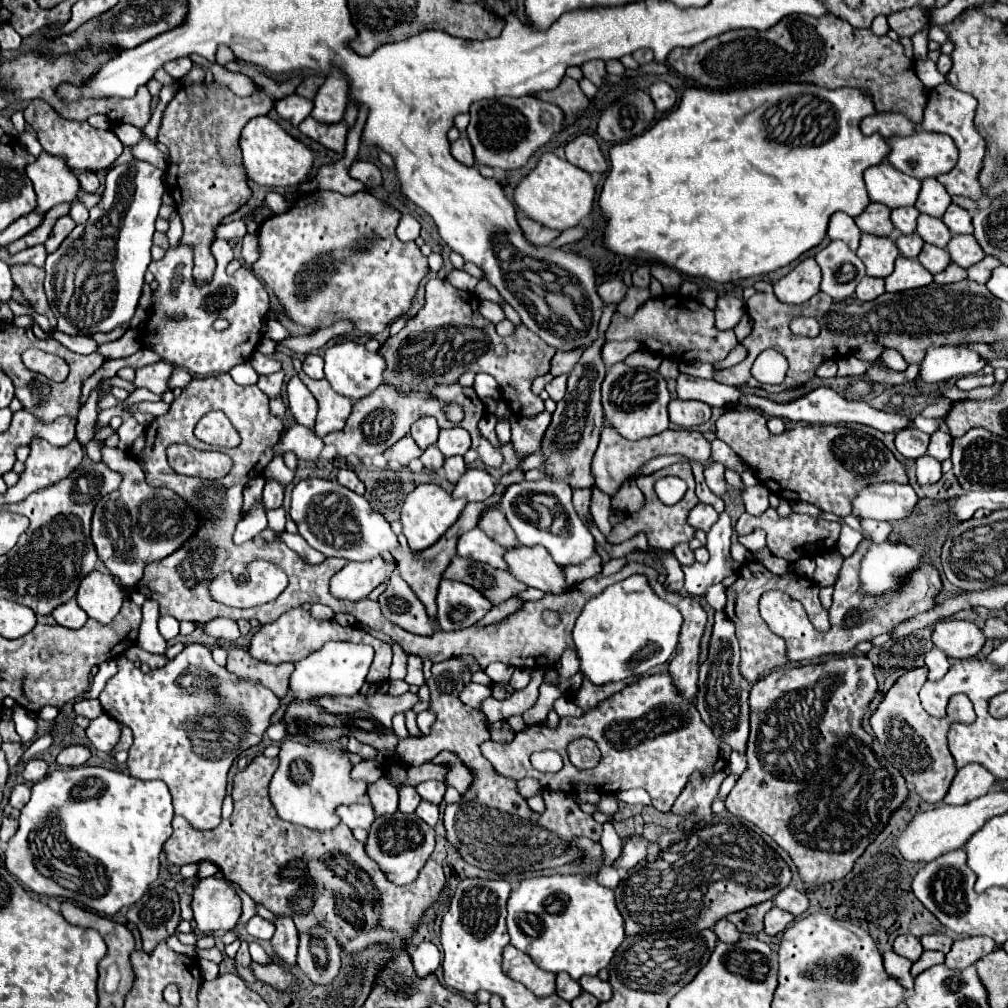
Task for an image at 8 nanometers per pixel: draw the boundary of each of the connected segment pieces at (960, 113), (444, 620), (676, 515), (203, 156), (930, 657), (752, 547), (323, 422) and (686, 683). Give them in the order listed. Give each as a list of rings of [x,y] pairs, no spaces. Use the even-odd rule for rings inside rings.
[[[943,83],[935,89],[929,91],[929,103],[925,107],[925,119],[921,123],[921,127],[925,131],[939,131],[949,135],[957,149],[959,149],[959,161],[957,167],[945,175],[939,175],[939,183],[947,189],[949,195],[963,195],[969,197],[973,201],[979,201],[983,197],[987,197],[983,185],[979,183],[979,171],[983,165],[983,157],[985,157],[985,139],[977,133],[975,125],[973,125],[973,117],[975,117],[975,109],[977,109],[977,99],[969,93],[963,93],[955,87],[951,87],[949,83]]]
[[[443,579],[439,583],[437,607],[437,623],[441,631],[457,631],[481,621],[493,603],[471,585]]]
[[[679,461],[679,463],[675,463],[675,465],[671,465],[671,467],[665,467],[665,469],[657,471],[657,473],[653,473],[653,475],[639,477],[639,479],[637,479],[637,487],[639,487],[641,493],[645,495],[645,505],[643,505],[639,511],[631,513],[631,515],[625,515],[623,521],[619,521],[617,525],[613,525],[611,535],[605,537],[607,543],[617,545],[617,543],[623,543],[623,541],[635,537],[637,533],[645,533],[645,535],[647,535],[647,541],[649,541],[649,547],[653,547],[653,549],[661,549],[661,551],[671,551],[677,543],[691,541],[691,539],[695,537],[695,529],[687,523],[687,515],[689,515],[689,511],[697,505],[695,479],[693,479],[693,473],[691,473],[691,467],[689,467],[687,461]],[[665,475],[677,475],[677,477],[681,477],[683,481],[687,481],[687,485],[689,485],[685,497],[683,497],[679,503],[675,503],[673,507],[667,507],[667,505],[659,503],[659,499],[657,499],[657,495],[655,495],[655,491],[653,491],[655,481],[657,481],[659,477],[665,477]]]
[[[239,61],[227,63],[225,69],[247,75],[259,87],[259,91],[249,97],[237,97],[227,85],[221,85],[217,81],[185,85],[169,103],[159,131],[159,141],[167,145],[171,153],[167,189],[183,221],[181,243],[193,247],[195,281],[209,281],[213,277],[215,259],[211,253],[211,243],[215,241],[215,229],[227,215],[235,213],[251,197],[251,187],[247,185],[249,179],[245,179],[245,171],[241,171],[241,163],[237,163],[237,139],[241,135],[241,129],[249,119],[267,115],[277,99],[295,93],[297,85],[303,79],[293,77],[279,83],[269,79],[259,69],[253,69],[251,65]]]
[[[933,647],[927,655],[925,655],[925,663],[929,667],[929,679],[941,679],[947,671],[949,671],[949,657],[945,653],[941,653],[937,647]]]
[[[755,529],[753,533],[739,537],[739,543],[741,543],[741,545],[745,545],[749,551],[759,551],[759,549],[763,549],[763,547],[765,547],[765,531]]]
[[[299,373],[299,377],[303,379],[303,383],[307,385],[307,389],[315,395],[317,403],[319,403],[319,413],[317,413],[317,423],[315,423],[315,433],[319,437],[327,435],[327,433],[333,433],[333,431],[339,431],[345,427],[345,421],[347,417],[351,415],[351,399],[349,397],[343,397],[339,393],[335,393],[331,389],[331,385],[327,383],[327,379],[321,379],[321,381],[315,381],[315,379],[309,379],[307,375]]]
[[[651,583],[651,587],[653,587],[653,591],[661,597],[661,599],[665,599],[665,601],[669,601],[669,603],[673,603],[675,607],[679,607],[679,611],[681,611],[681,615],[683,615],[683,629],[681,629],[681,635],[679,635],[679,651],[677,651],[677,655],[671,659],[671,663],[669,663],[669,673],[673,675],[673,681],[675,681],[675,685],[677,685],[677,689],[679,689],[679,693],[683,695],[683,697],[687,697],[687,699],[693,699],[695,695],[697,695],[697,677],[699,677],[699,641],[701,641],[701,637],[703,637],[703,631],[705,631],[705,623],[707,623],[707,613],[703,611],[703,607],[697,603],[697,599],[693,599],[693,597],[689,597],[689,595],[685,595],[685,593],[673,593],[673,591],[667,591],[661,583]]]

